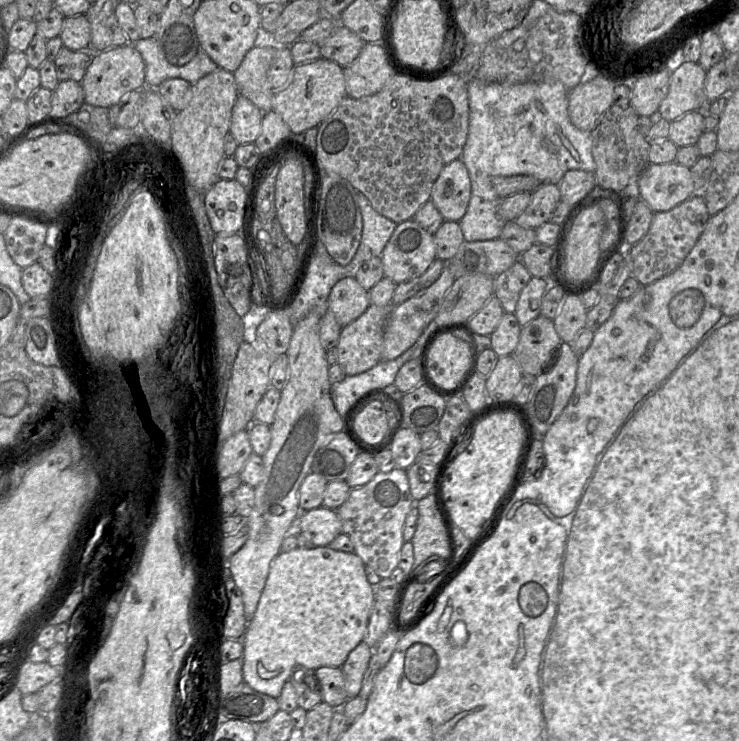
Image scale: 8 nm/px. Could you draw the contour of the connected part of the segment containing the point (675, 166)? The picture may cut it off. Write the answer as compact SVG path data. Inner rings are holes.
M677 162L647 164L638 177L639 198L653 212L669 211L694 195L690 168Z

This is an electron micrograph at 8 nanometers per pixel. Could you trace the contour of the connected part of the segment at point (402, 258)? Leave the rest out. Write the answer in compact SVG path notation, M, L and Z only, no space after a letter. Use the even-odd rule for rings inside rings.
M413 219L397 224L381 255L384 276L396 284L417 280L435 259L434 236Z

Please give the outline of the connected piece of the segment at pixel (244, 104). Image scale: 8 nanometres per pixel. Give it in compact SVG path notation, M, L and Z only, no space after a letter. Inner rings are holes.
M238 95L232 108L229 133L238 145L254 143L261 133L264 113L248 98Z

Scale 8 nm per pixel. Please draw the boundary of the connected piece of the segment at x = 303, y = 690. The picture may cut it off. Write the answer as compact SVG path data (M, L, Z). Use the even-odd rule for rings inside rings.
M295 666L291 670L289 680L295 688L299 707L308 711L323 701L321 685L315 670Z

